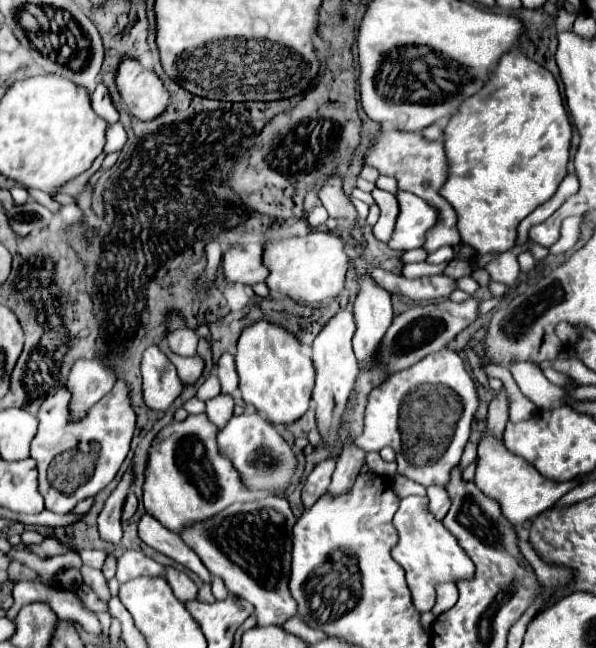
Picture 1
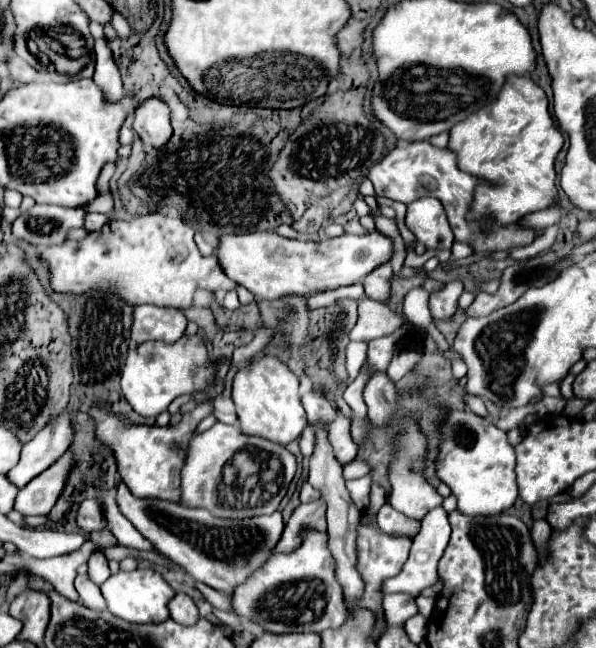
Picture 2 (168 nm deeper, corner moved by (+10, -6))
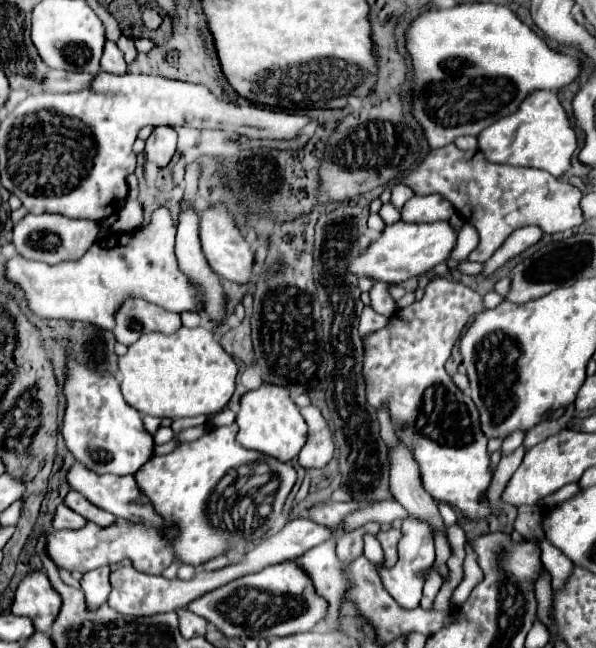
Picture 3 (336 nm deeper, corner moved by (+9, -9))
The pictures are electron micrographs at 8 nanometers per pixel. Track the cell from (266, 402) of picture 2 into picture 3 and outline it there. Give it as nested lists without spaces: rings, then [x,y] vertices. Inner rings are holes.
[[[262,384],[258,390],[246,392],[240,398],[240,412],[236,416],[236,424],[238,444],[248,450],[270,454],[284,462],[290,462],[306,442],[306,422],[300,414],[300,408],[290,398],[290,390],[286,390],[286,386]]]

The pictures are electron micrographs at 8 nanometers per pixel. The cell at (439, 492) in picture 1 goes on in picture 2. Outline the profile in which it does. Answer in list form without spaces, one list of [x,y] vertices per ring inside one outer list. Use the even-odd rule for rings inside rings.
[[[435,507],[433,511],[429,511],[423,521],[421,521],[421,531],[417,533],[413,545],[411,545],[411,553],[409,559],[403,567],[403,571],[391,579],[385,579],[381,585],[381,593],[387,591],[409,591],[411,595],[419,595],[421,589],[433,585],[437,581],[437,563],[449,543],[449,535],[451,535],[451,525],[447,521],[447,513],[443,507]]]

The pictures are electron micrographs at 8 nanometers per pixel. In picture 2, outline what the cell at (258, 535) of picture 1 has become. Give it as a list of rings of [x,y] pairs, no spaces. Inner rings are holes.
[[[125,483],[115,487],[119,511],[135,525],[135,529],[149,539],[149,543],[179,567],[183,567],[193,579],[207,583],[217,591],[231,595],[233,587],[241,585],[255,569],[259,569],[271,555],[277,539],[281,539],[283,519],[281,513],[253,517],[243,521],[217,519],[205,509],[181,507],[163,499],[137,499]]]

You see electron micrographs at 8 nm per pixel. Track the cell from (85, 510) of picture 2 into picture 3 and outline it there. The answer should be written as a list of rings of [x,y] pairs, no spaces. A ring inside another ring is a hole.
[[[64,504],[58,506],[54,516],[54,530],[78,530],[86,526],[86,518],[82,518],[78,512],[66,508]]]

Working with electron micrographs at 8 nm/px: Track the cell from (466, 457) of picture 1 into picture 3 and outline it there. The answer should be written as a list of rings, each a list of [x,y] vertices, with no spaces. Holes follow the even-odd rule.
[[[439,503],[438,509],[447,527],[457,523],[458,516],[456,514],[455,509],[452,506],[446,503]]]

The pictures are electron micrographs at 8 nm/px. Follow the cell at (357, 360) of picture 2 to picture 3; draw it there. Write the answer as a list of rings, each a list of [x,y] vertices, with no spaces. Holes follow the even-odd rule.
[[[364,306],[360,315],[360,338],[366,338],[366,334],[372,334],[374,330],[386,326],[388,320],[390,320],[388,316],[378,314],[371,306]]]

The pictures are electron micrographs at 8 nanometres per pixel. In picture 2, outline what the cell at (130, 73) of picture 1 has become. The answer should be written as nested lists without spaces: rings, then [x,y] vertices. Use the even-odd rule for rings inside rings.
[[[147,99],[135,111],[133,125],[139,137],[143,139],[143,143],[155,149],[163,149],[173,135],[169,107],[159,99]]]

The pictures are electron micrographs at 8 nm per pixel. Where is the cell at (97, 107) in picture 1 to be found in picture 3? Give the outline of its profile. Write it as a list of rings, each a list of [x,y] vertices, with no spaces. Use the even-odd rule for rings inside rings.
[[[106,42],[104,54],[100,60],[100,70],[108,74],[126,74],[126,62],[122,52],[116,48],[114,42]]]

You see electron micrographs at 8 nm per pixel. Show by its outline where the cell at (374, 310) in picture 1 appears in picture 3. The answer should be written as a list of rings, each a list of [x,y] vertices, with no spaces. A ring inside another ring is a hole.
[[[396,438],[396,446],[388,450],[390,460],[390,492],[392,496],[416,518],[430,522],[432,528],[442,528],[444,522],[438,514],[436,502],[426,494],[420,478],[420,466],[414,462],[412,450]]]

